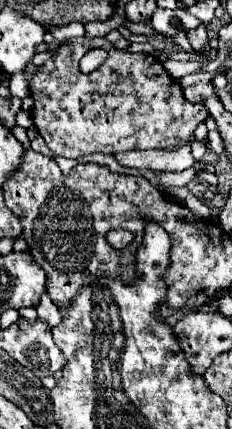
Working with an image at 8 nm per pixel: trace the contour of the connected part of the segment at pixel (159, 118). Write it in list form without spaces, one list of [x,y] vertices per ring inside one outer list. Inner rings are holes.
[[[106,37],[70,39],[56,49],[56,57],[44,63],[30,81],[34,97],[32,119],[46,145],[60,157],[78,159],[88,153],[116,155],[130,149],[170,149],[190,141],[208,111],[190,103],[178,81],[148,53],[118,51]],[[104,47],[110,55],[92,73],[82,73],[78,63],[88,49]]]

